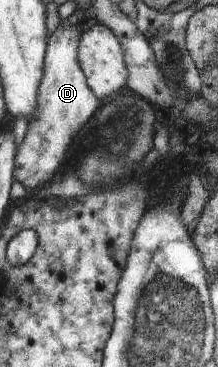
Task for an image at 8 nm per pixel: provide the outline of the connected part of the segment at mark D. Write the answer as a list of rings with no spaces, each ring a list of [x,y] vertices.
[[[65,20],[49,37],[48,57],[45,59],[45,75],[39,89],[37,115],[27,127],[27,135],[17,145],[16,177],[27,189],[37,189],[51,181],[55,171],[65,159],[73,135],[100,110],[97,95],[89,88],[84,69],[80,65],[81,28],[64,25]]]

